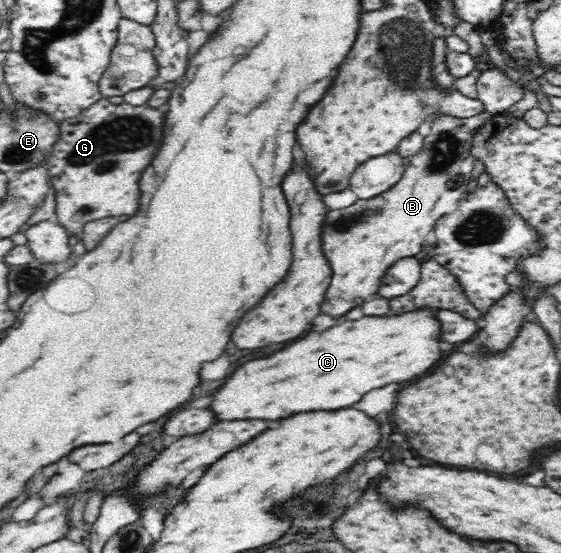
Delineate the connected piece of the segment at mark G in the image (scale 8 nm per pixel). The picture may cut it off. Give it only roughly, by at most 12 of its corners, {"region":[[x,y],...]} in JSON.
{"region":[[99,98],[46,159],[69,235],[137,215],[165,109]]}

